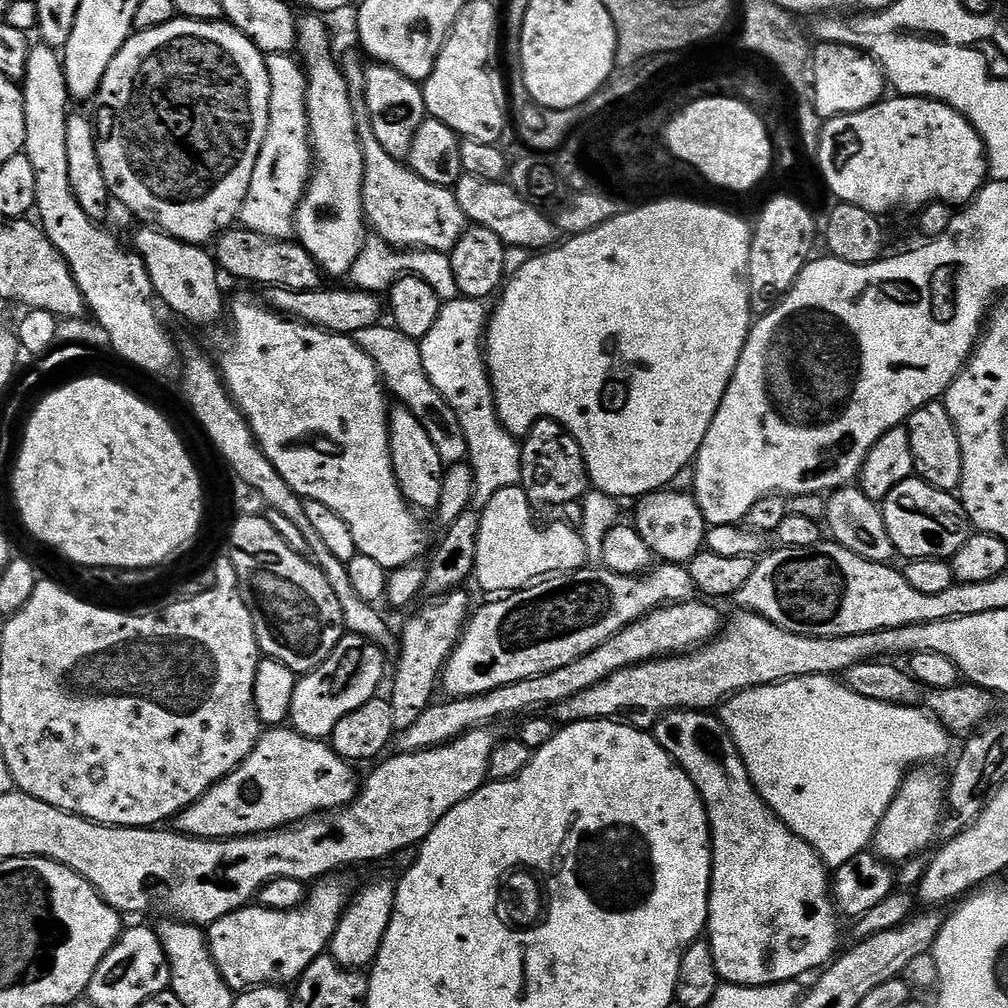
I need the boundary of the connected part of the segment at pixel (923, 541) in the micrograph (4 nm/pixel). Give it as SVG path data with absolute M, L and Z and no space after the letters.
M913 478L894 486L882 502L882 511L890 542L897 553L909 560L948 560L962 550L970 535L968 516L959 499L951 492L943 492Z

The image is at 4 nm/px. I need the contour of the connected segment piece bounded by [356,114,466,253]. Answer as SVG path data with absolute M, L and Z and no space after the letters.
M357 115L356 129L364 163L362 206L371 231L373 228L373 233L393 248L451 253L466 227L462 206L458 206L455 195L447 188L434 186L434 182L426 182L426 178L418 178L407 163L390 158L378 138L374 138L368 115Z

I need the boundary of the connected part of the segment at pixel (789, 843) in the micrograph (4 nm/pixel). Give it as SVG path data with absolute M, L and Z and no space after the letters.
M681 710L678 712L668 712L665 714L654 729L654 735L662 750L670 754L670 758L680 767L682 771L694 782L698 794L704 803L704 809L708 815L708 829L712 832L712 881L710 882L710 894L708 895L708 926L706 929L706 939L714 954L714 966L718 970L721 981L730 984L744 984L750 986L766 986L767 984L777 984L787 980L799 981L800 976L807 974L811 968L820 970L825 967L837 955L840 944L840 924L836 921L838 909L836 901L832 899L830 887L830 868L821 858L819 851L813 848L809 841L805 840L799 832L791 832L785 824L770 810L770 806L758 794L742 758L738 754L732 735L724 729L723 724L715 715L704 710Z

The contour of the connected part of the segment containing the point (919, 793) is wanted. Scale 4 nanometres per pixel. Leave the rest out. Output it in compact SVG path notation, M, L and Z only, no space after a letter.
M917 766L901 779L900 789L890 806L884 809L884 817L876 824L876 833L870 841L871 851L882 860L887 860L893 866L899 866L913 858L919 857L928 847L933 847L932 839L937 839L940 831L940 821L946 812L946 780L935 772L932 766Z

